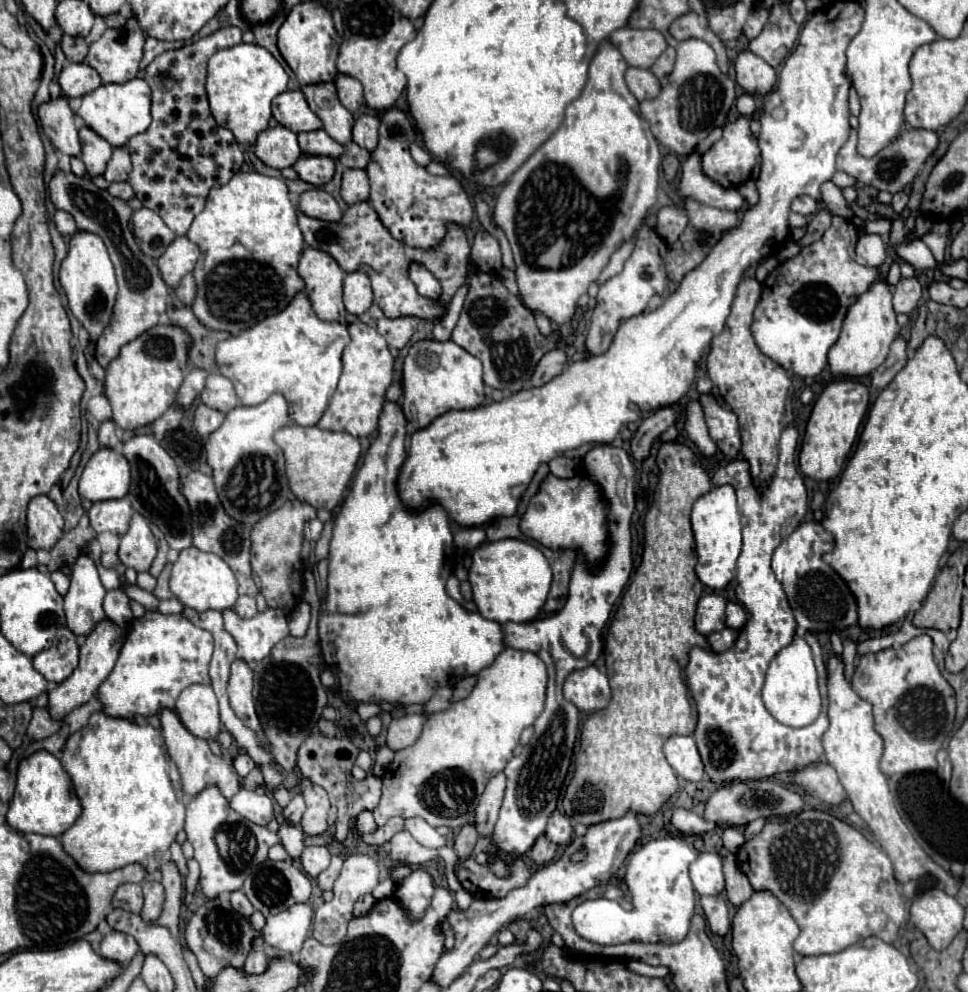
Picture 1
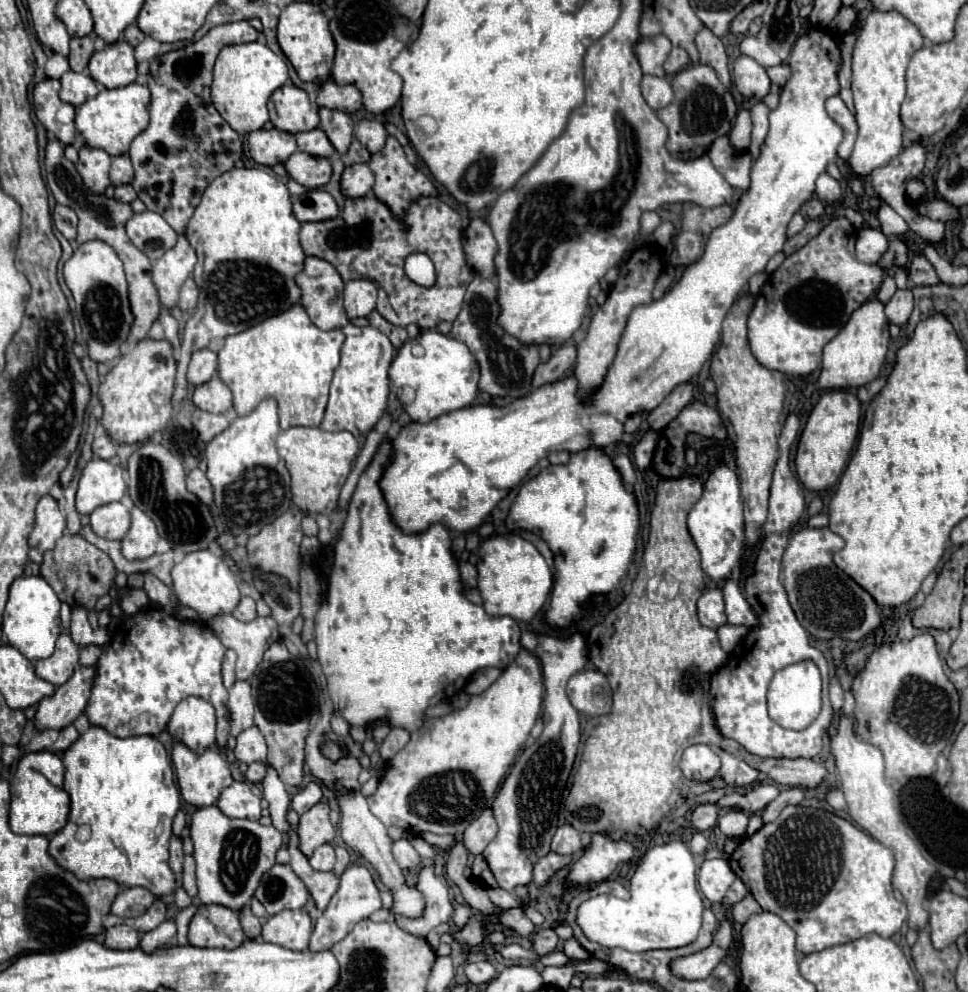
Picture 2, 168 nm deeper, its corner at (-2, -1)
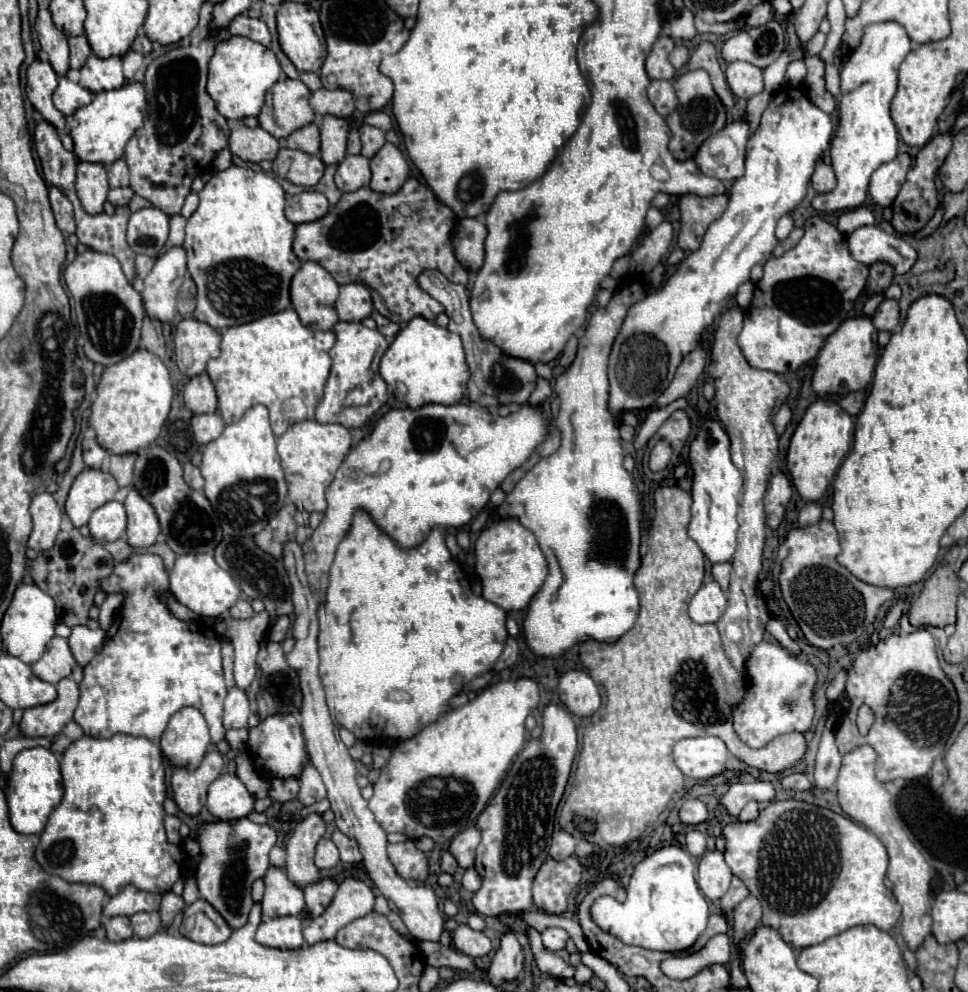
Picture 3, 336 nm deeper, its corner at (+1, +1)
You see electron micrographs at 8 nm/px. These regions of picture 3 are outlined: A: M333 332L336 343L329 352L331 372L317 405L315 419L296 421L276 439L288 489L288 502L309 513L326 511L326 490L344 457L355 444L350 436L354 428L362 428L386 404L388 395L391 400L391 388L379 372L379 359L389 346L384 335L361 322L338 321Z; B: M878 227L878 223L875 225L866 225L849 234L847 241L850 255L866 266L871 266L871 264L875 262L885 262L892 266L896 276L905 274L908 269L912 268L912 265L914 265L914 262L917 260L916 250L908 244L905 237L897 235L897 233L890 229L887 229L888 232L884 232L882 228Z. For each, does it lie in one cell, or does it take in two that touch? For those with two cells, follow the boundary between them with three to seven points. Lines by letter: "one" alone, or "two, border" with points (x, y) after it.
A: two, border (315, 420), (320, 423), (341, 423), (352, 430)
B: one

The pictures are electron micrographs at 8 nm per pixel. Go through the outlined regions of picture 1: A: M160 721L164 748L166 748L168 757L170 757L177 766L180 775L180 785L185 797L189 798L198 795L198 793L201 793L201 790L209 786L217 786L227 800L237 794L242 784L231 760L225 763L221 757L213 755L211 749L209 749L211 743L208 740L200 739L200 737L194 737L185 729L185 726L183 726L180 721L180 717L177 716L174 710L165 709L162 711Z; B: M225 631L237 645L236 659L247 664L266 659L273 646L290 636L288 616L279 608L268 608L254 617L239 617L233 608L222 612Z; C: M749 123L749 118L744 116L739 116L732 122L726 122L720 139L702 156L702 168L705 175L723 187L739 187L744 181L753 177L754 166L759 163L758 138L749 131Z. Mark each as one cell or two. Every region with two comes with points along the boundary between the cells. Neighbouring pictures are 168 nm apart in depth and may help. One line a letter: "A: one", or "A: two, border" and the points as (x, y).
A: one
B: one
C: one

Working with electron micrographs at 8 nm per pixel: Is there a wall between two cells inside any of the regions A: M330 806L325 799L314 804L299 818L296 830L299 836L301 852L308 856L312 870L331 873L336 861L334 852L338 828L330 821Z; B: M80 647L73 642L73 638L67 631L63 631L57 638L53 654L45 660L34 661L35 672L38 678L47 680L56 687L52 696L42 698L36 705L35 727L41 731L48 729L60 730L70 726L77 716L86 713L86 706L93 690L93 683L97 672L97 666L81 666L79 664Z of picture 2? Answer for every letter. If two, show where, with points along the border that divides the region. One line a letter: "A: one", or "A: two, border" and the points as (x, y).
A: two, border (332, 843), (327, 842), (319, 845), (310, 854), (310, 857)
B: two, border (80, 666), (63, 683), (56, 687)

